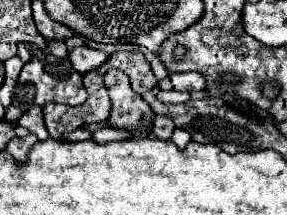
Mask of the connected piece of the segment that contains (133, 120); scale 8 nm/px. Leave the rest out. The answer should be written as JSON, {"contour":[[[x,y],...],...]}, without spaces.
{"contour":[[[109,69],[105,73],[105,87],[111,97],[111,127],[127,129],[133,137],[147,137],[151,133],[149,121],[153,121],[155,115],[141,95],[131,89],[129,77],[119,69]]]}

